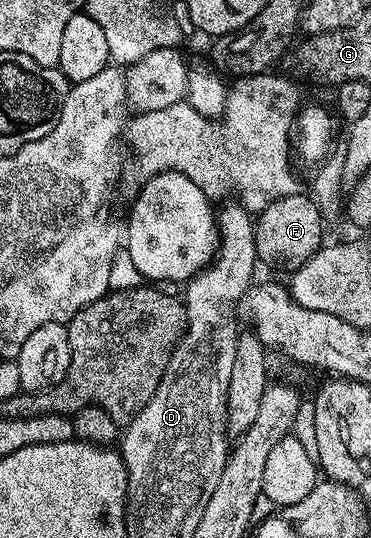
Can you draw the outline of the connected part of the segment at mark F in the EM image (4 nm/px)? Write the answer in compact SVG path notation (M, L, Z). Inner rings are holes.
M303 192L294 195L286 195L282 199L278 199L274 203L270 203L255 218L254 228L256 230L256 256L261 262L264 261L272 269L285 269L288 275L296 272L298 267L302 267L302 263L309 261L311 257L318 252L325 244L324 238L324 221L319 207L311 196L305 195Z

